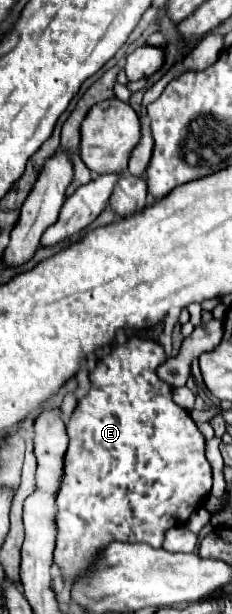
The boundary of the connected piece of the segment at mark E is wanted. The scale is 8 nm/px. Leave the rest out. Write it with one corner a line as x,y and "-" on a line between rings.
130,337
126,345
112,347
112,353
98,361
98,367
90,373
92,387
88,395
78,401
78,407
66,425
66,429
70,429
70,447
64,461
62,487
56,497
60,513
56,517
58,535
54,551
54,563
62,569
64,579
78,577
90,567
98,551
112,541
162,547
164,533
174,525
184,525
198,505
206,501
208,491
212,489
212,467
206,459
206,439
198,431
190,413
172,401
172,389
168,383
160,381
156,375
156,369
164,361
164,349
142,337

